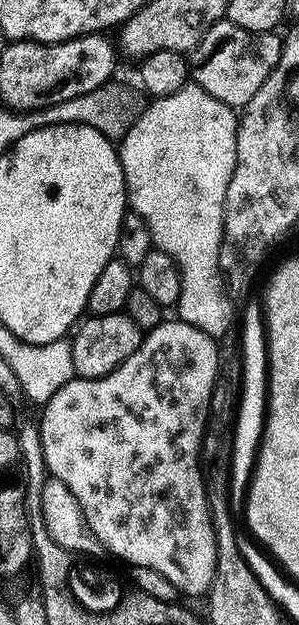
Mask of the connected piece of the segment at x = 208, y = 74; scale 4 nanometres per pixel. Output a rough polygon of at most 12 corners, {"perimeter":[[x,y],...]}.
{"perimeter":[[228,19],[187,53],[191,83],[243,110],[279,60],[275,31]]}

